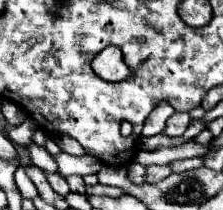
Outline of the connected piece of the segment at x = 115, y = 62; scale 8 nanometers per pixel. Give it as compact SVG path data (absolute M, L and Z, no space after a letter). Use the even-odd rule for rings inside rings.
M105 47L93 59L93 71L105 81L123 81L129 75L129 67L123 63L119 47Z

